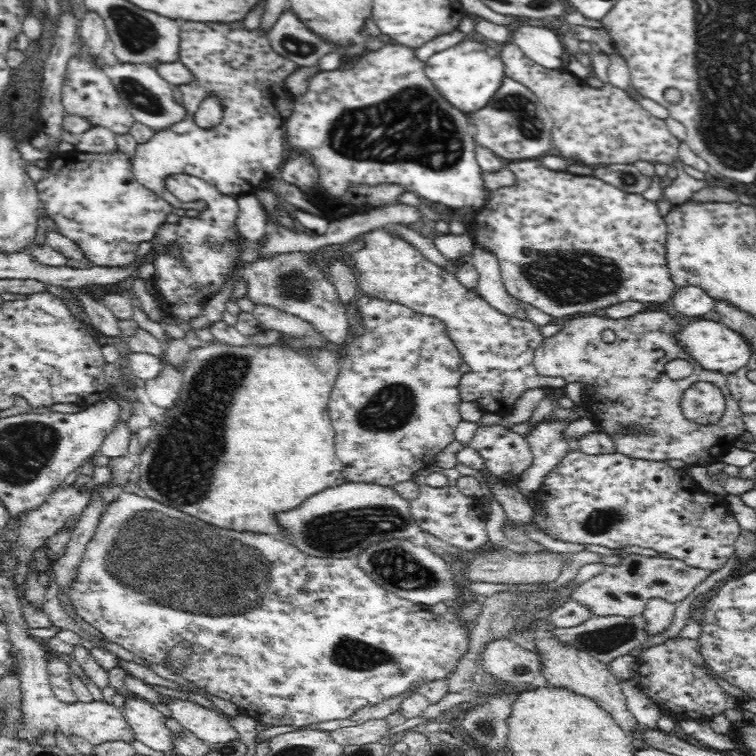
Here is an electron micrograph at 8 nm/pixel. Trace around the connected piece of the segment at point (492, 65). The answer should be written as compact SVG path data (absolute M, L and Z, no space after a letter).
M463 39L458 44L432 55L425 63L428 78L438 86L438 90L460 110L474 112L488 104L504 80L504 62L500 52L490 44Z

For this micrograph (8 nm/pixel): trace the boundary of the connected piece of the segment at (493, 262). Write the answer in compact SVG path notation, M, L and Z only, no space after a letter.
M475 244L475 252L471 262L480 273L478 291L480 296L498 311L508 317L515 317L518 310L522 309L520 300L514 298L504 287L500 274L500 265L492 253Z

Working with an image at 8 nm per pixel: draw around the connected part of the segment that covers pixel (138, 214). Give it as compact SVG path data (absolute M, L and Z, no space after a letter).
M64 154L58 162L50 164L50 174L38 184L37 193L44 202L46 214L56 220L58 232L78 244L86 259L95 266L103 268L128 269L134 263L138 244L142 240L154 239L159 228L166 224L166 214L174 213L175 208L156 192L142 187L134 178L131 159L124 154L98 156L98 154Z

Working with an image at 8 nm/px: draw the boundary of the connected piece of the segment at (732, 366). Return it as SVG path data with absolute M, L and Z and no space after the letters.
M702 319L685 324L683 332L679 335L678 343L682 347L686 347L686 351L696 358L704 368L720 371L726 375L744 368L744 365L748 364L749 357L755 353L752 343L745 336L714 320Z

